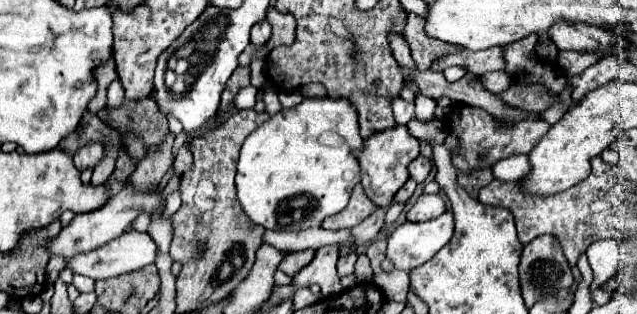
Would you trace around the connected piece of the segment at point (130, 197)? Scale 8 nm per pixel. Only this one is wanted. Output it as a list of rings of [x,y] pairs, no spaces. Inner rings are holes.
[[[177,175],[169,181],[169,185],[162,190],[161,195],[139,193],[139,191],[135,191],[135,189],[131,187],[131,181],[127,179],[125,189],[123,189],[121,193],[113,195],[113,199],[111,199],[107,205],[103,205],[101,209],[91,211],[91,213],[75,215],[73,221],[69,223],[69,227],[61,229],[61,233],[49,243],[51,255],[57,255],[57,253],[59,253],[59,255],[63,255],[65,259],[69,259],[69,257],[75,255],[75,253],[85,253],[85,251],[97,249],[99,245],[105,245],[107,241],[113,241],[113,239],[119,237],[127,227],[131,227],[131,223],[135,221],[135,217],[137,217],[139,213],[143,213],[143,211],[147,211],[147,213],[155,211],[155,209],[159,208],[162,201],[167,199],[167,193],[175,191],[175,189],[179,189],[179,177],[177,177]]]

